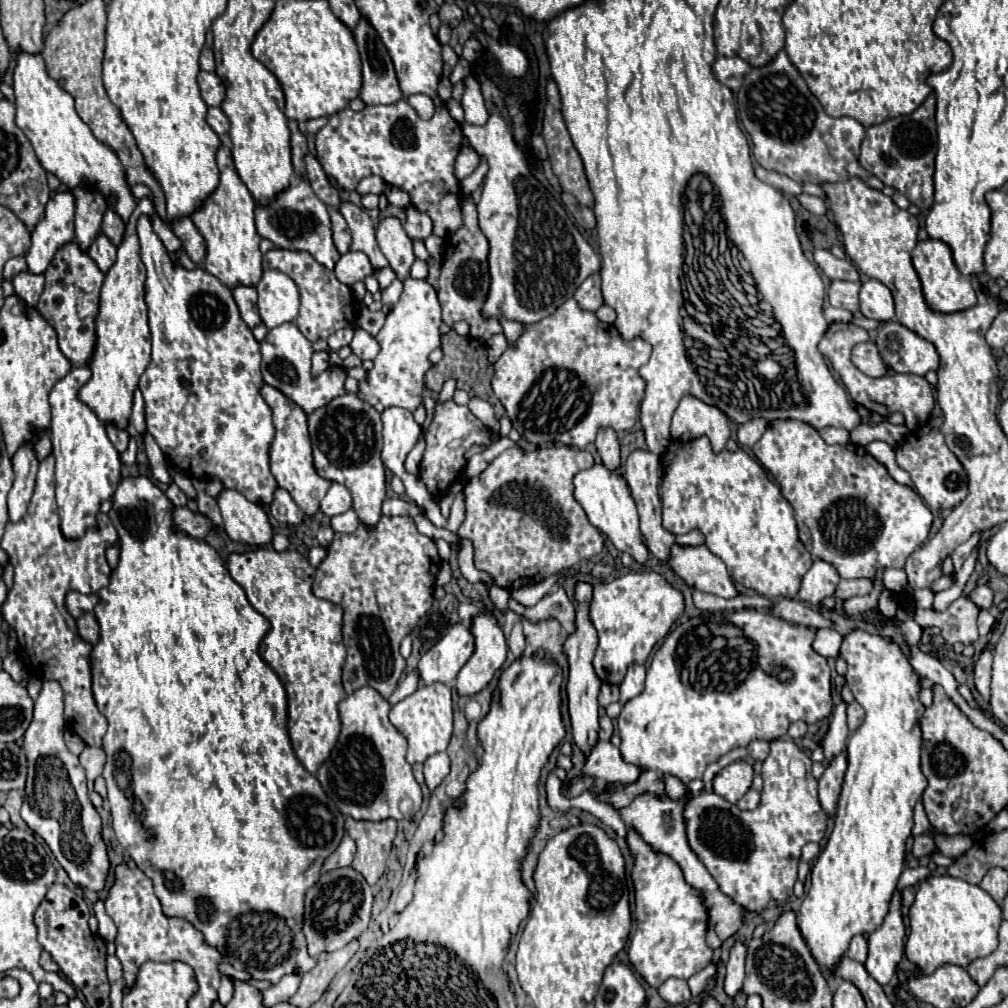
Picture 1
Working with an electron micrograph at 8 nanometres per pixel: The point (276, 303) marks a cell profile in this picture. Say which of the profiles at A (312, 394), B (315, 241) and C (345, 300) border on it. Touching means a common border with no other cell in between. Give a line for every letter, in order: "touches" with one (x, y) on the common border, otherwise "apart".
A: touches (281, 324)
B: apart
C: touches (293, 282)

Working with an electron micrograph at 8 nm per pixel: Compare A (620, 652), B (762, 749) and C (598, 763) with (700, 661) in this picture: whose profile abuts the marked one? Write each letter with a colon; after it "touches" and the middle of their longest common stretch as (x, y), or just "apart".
A: touches (659, 643)
B: touches (757, 739)
C: touches (630, 763)

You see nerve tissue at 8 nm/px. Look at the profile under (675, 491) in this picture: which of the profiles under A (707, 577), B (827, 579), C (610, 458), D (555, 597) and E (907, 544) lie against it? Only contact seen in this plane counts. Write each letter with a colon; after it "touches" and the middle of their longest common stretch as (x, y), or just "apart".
A: touches (721, 560)
B: touches (802, 577)
C: apart
D: apart
E: touches (795, 520)

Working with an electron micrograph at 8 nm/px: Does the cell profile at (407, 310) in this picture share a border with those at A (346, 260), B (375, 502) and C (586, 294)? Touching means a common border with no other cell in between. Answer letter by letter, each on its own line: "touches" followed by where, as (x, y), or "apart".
A: apart
B: touches (368, 403)
C: apart

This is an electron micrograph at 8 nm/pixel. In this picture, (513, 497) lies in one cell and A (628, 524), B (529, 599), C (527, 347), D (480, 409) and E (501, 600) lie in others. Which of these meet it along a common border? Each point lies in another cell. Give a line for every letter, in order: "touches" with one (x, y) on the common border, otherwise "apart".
A: touches (582, 506)
B: touches (535, 583)
C: touches (561, 444)
D: apart
E: touches (503, 588)

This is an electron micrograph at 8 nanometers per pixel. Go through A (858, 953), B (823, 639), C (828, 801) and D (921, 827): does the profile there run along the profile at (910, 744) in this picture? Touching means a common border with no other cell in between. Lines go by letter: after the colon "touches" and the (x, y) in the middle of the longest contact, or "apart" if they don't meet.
A: touches (852, 938)
B: touches (840, 646)
C: touches (842, 784)
D: touches (912, 816)

